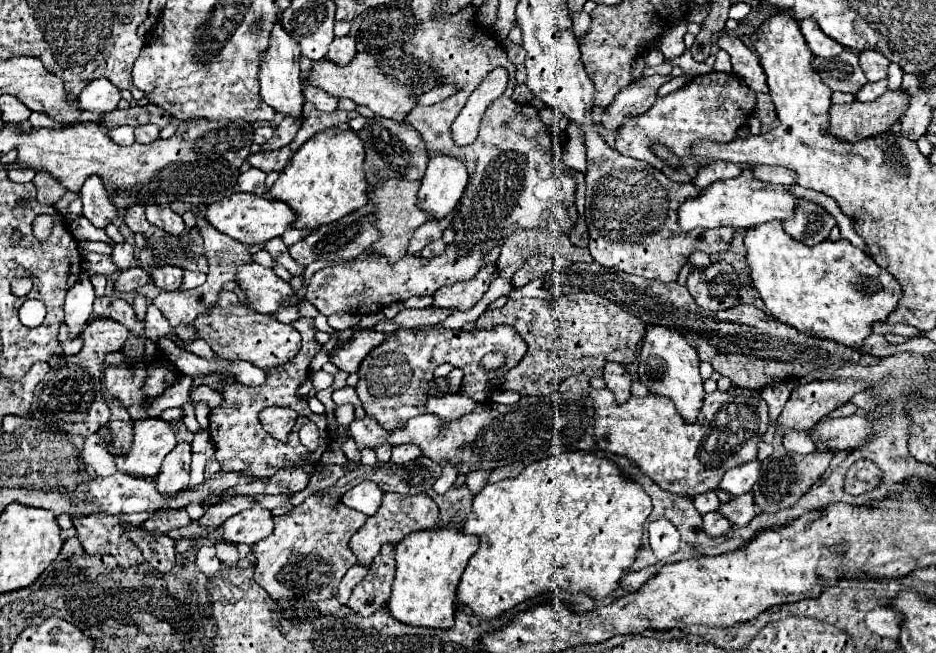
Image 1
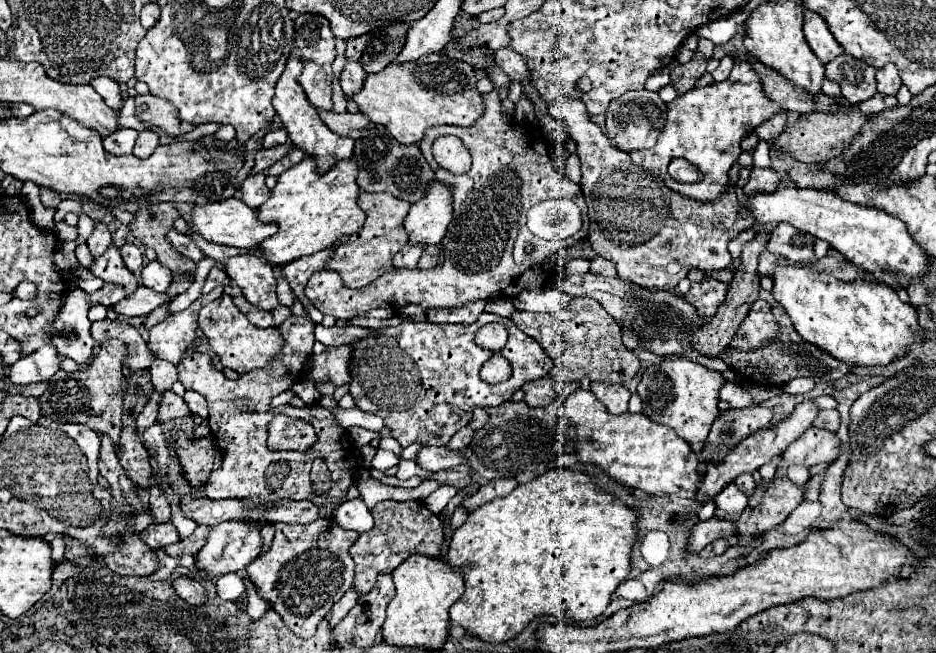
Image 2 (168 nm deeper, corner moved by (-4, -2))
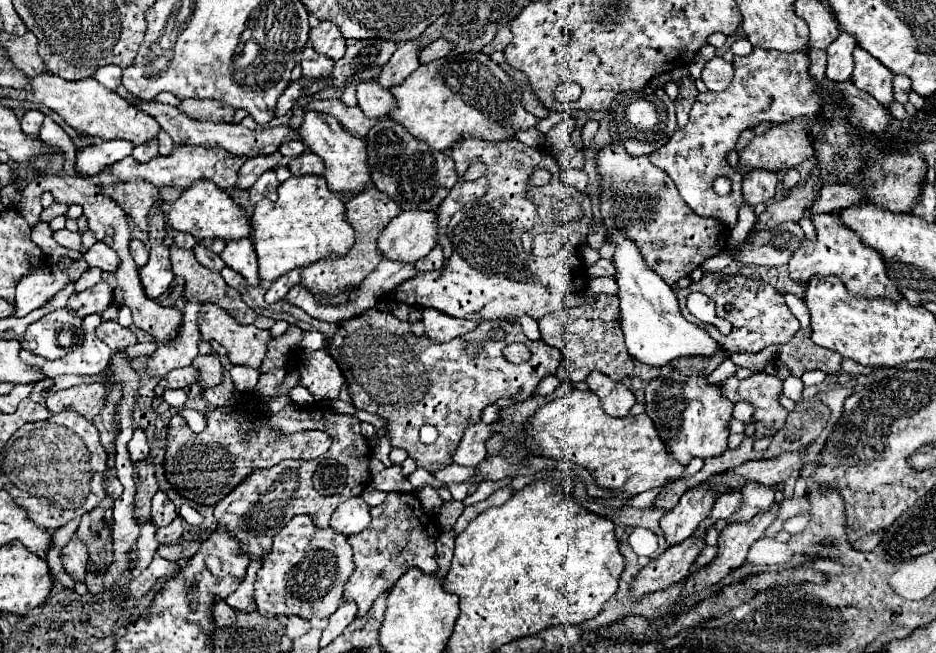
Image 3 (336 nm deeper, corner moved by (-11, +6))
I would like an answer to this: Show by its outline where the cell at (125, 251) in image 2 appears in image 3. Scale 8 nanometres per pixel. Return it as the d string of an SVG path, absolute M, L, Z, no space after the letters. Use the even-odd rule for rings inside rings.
M132 239L132 241L130 241L130 255L132 255L132 259L134 259L134 263L136 263L138 267L144 267L144 265L148 263L148 249L146 249L146 245L144 245L142 241L138 241L138 239Z

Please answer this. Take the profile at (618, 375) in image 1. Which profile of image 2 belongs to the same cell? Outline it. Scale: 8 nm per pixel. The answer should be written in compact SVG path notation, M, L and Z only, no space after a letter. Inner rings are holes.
M593 381L591 383L591 391L595 393L595 397L599 401L605 403L607 411L613 415L621 415L627 411L627 403L629 403L629 389L621 383L605 383L605 381Z

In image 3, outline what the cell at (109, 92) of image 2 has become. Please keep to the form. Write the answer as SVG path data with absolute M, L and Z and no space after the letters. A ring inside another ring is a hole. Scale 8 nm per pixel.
M106 65L106 67L100 67L96 73L94 73L94 79L98 83L102 83L106 89L116 89L120 85L120 77L122 77L122 69L116 67L116 65Z

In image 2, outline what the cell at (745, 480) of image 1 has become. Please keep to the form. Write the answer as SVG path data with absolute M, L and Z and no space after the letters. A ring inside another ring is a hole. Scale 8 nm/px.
M729 483L721 489L721 493L715 499L717 509L725 511L725 513L741 513L747 507L747 493L741 491L735 483Z

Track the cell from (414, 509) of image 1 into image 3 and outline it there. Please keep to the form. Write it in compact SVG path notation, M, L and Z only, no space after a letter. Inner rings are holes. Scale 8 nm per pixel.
M392 491L382 505L370 507L370 515L370 525L348 537L348 543L354 549L356 569L344 587L344 601L354 601L358 605L358 615L366 615L372 603L382 593L388 593L410 567L420 569L424 575L436 573L438 569L434 543L440 529L436 519L422 509L422 503L414 493Z

